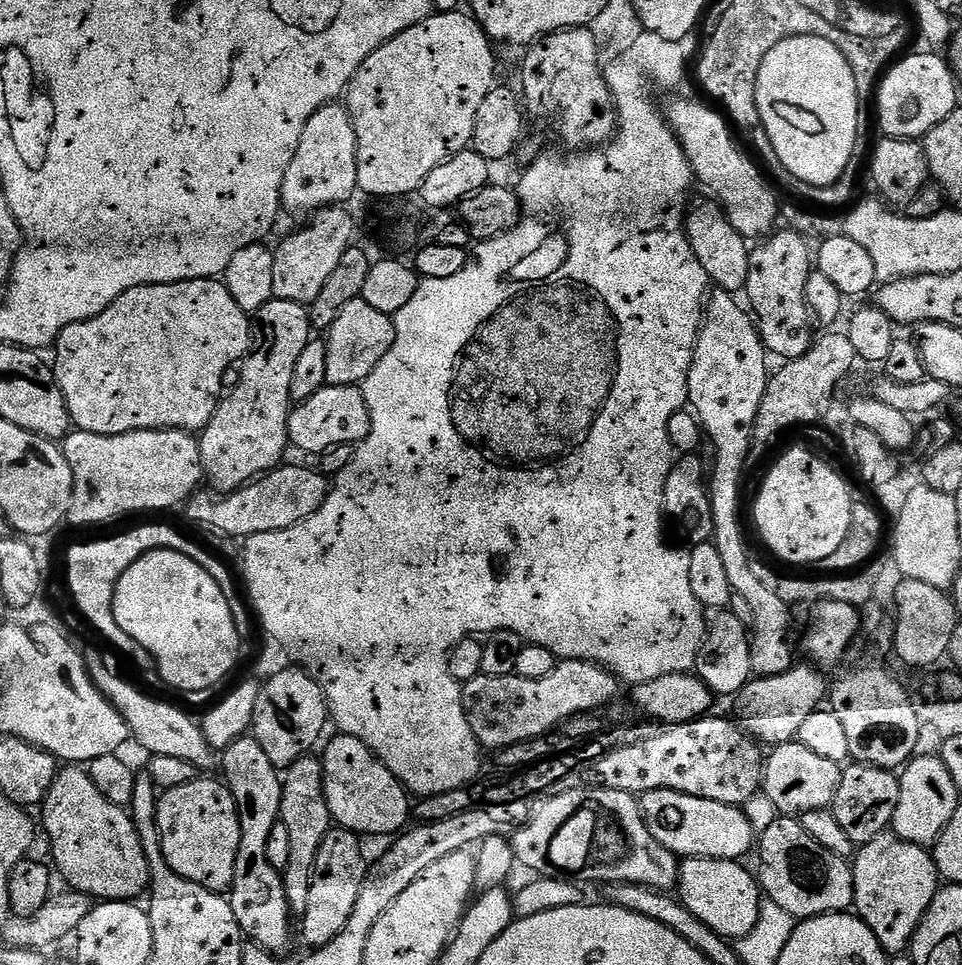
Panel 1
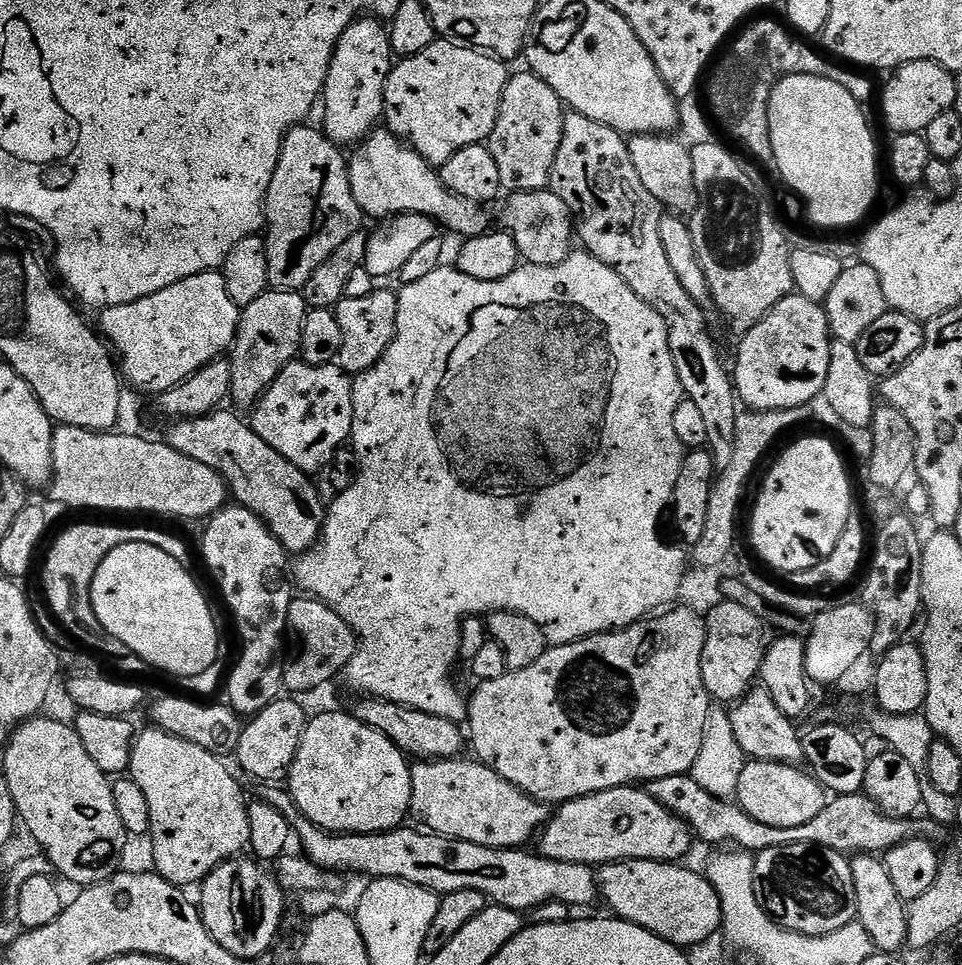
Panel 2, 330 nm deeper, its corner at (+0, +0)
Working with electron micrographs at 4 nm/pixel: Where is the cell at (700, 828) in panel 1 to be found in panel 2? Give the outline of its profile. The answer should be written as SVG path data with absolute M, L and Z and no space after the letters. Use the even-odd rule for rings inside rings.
M625 786L559 805L539 833L538 844L539 840L539 855L546 860L603 866L617 860L683 861L683 856L694 845L694 833L685 820L666 810L647 790Z

